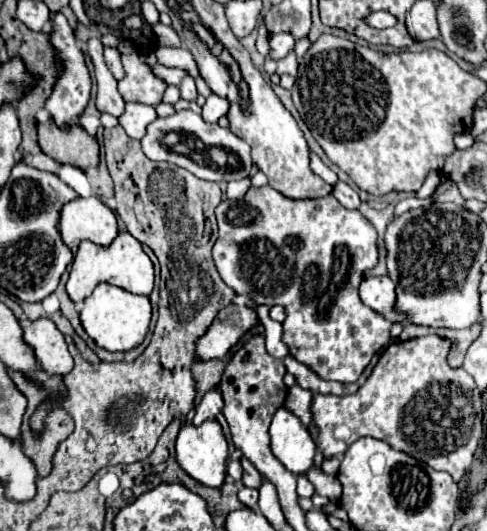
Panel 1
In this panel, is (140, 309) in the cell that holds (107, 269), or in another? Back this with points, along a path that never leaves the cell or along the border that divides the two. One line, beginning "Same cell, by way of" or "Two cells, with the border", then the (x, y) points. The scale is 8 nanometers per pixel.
Two cells, with the border (80, 306), (86, 297), (92, 295), (94, 289), (100, 283), (109, 283), (110, 285), (121, 287), (130, 293), (148, 296)

